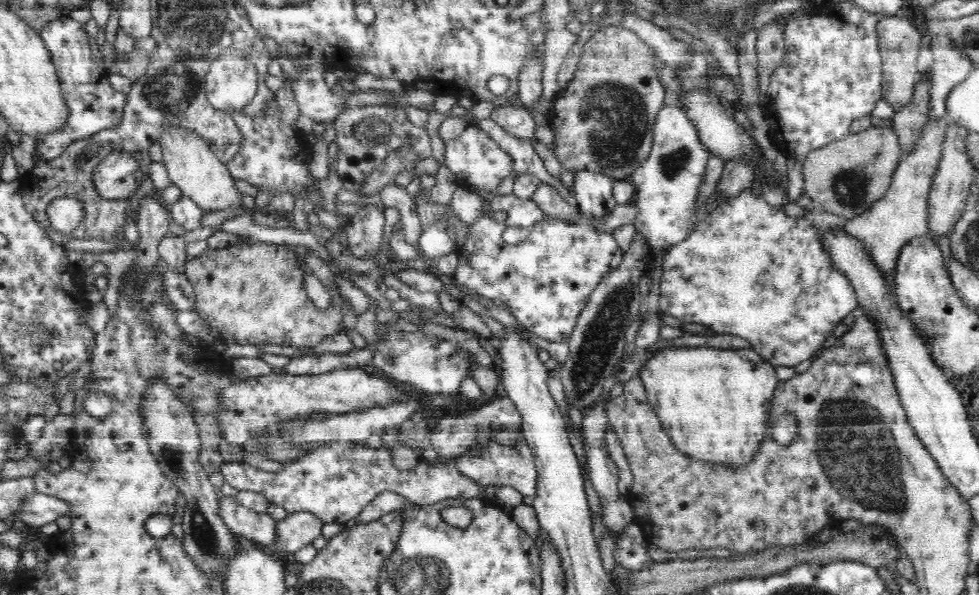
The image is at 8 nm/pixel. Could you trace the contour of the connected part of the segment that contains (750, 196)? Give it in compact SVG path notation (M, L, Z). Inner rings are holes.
M752 187L744 188L738 196L731 198L728 202L722 203L713 211L704 216L703 220L696 226L694 232L687 236L686 240L674 244L672 248L666 250L663 257L662 269L664 276L660 286L660 314L672 315L682 320L682 322L698 322L706 324L708 329L714 330L714 334L738 336L751 344L753 350L760 357L777 366L795 366L811 358L812 354L819 349L823 349L826 338L833 334L836 324L853 313L858 305L855 289L850 280L842 272L839 272L834 263L830 262L830 253L822 246L822 240L818 239L820 230L806 221L804 217L792 217L786 215L783 206L772 206L762 194L754 192Z

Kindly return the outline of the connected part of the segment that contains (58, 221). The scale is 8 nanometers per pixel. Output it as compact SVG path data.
M70 195L53 198L52 205L47 208L46 213L51 228L56 228L62 234L76 230L84 220L82 203Z

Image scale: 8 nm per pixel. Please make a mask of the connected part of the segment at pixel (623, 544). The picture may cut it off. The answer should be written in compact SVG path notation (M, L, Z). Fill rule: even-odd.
M637 524L626 526L626 530L616 540L616 548L613 553L616 565L630 570L646 568L654 561L648 553L649 542L642 537L642 529Z

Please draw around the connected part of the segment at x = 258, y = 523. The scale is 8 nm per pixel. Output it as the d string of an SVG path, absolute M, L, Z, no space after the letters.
M227 496L218 500L217 509L223 521L235 535L244 536L255 545L268 546L276 552L276 520L268 513L254 512L238 504L234 498Z

